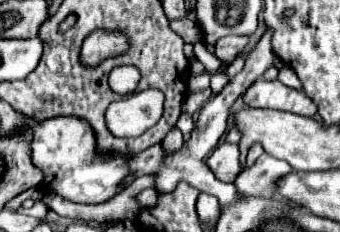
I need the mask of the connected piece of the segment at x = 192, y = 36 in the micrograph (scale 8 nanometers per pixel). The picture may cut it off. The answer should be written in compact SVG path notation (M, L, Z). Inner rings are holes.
M183 18L179 20L171 20L170 27L180 35L185 43L195 44L202 38L200 28L189 19Z

